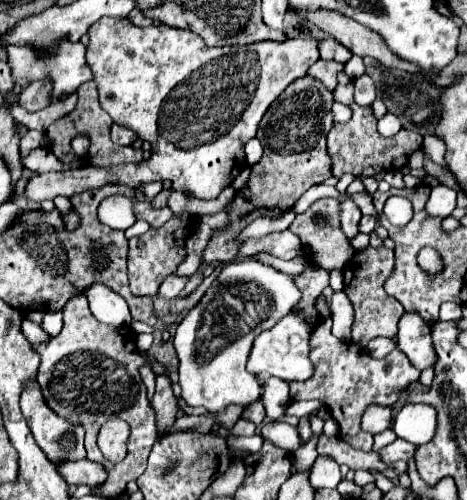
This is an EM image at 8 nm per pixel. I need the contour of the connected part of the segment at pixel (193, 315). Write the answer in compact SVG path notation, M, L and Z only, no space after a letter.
M239 258L221 268L205 296L183 316L173 338L179 356L179 384L183 390L183 400L189 406L203 406L209 412L221 412L229 404L249 406L261 396L261 386L253 374L247 372L245 364L253 348L253 340L263 332L273 328L283 316L291 314L299 304L301 292L293 282L293 276L275 270L257 258Z

